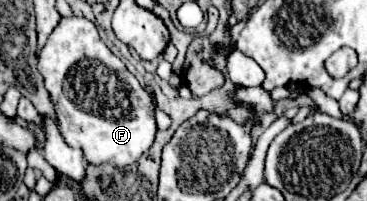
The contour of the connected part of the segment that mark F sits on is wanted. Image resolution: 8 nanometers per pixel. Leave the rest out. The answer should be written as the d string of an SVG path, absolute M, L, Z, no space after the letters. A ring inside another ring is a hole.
M61 19L39 53L39 73L53 97L65 143L83 149L87 163L127 167L151 147L157 125L149 93L101 41L91 21ZM119 97L123 97L123 107Z

